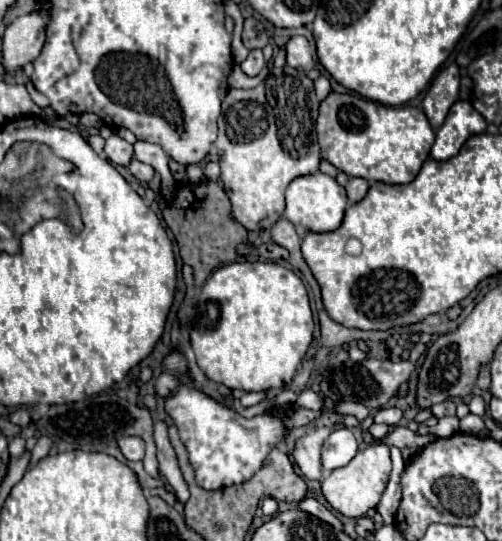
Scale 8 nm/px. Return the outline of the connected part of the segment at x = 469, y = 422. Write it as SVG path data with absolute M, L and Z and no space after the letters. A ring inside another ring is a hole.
M468 414L466 418L460 420L460 432L478 434L482 428L484 428L484 422L482 422L482 418L476 416L476 414Z

